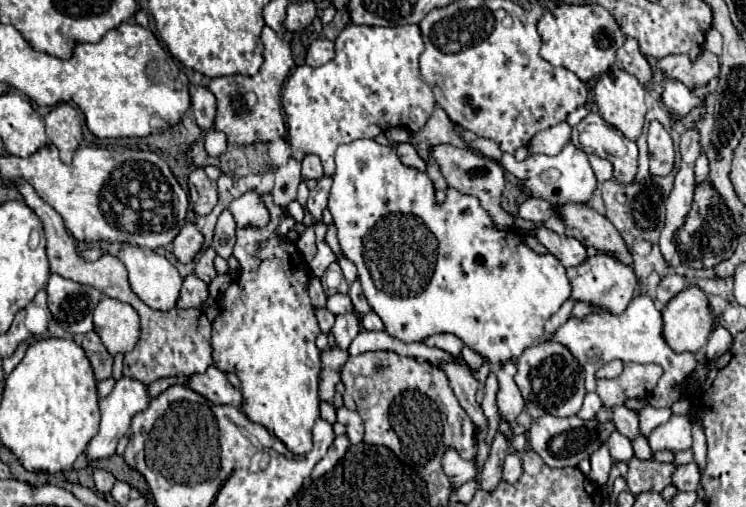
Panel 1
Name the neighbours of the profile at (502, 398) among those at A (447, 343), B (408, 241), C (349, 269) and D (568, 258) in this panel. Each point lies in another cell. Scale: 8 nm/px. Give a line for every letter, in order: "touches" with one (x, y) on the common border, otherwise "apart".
A: apart
B: touches (503, 362)
C: apart
D: apart

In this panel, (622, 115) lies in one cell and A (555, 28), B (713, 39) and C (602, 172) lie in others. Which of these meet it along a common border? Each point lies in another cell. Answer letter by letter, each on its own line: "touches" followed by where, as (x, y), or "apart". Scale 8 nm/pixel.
A: touches (607, 70)
B: apart
C: apart

